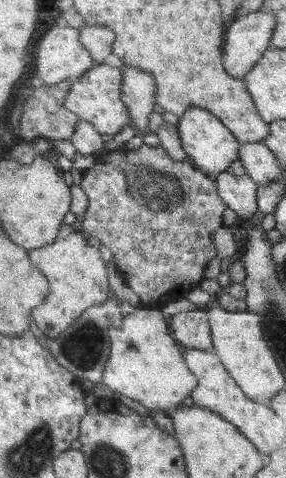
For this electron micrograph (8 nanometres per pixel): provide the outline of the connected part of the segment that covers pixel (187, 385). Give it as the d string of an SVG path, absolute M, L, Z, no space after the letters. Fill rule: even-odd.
M137 307L122 320L121 328L109 329L110 352L102 384L131 400L143 404L151 412L181 406L181 400L197 386L197 378L186 367L183 348L170 335L160 308Z

